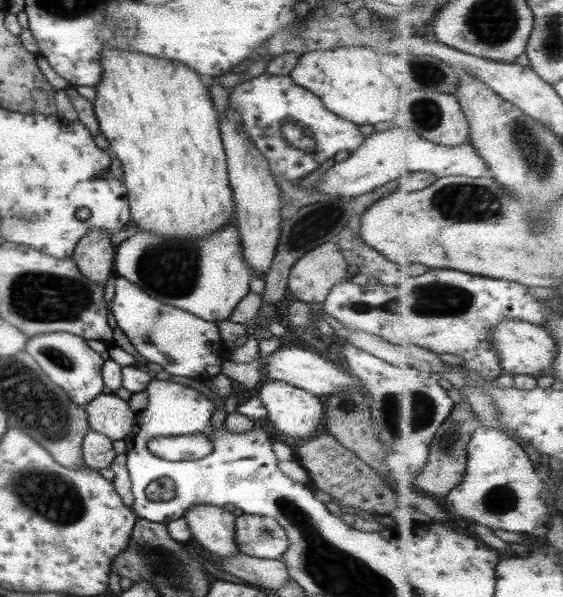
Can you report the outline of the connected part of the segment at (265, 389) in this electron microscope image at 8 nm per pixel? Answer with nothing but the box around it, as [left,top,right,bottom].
[257,381,324,440]

